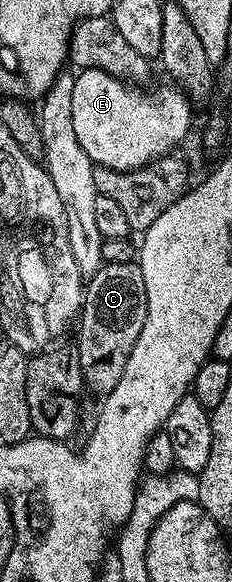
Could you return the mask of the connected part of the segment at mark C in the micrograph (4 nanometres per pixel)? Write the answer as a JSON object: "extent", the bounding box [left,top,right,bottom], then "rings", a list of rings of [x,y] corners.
{"extent":[77,262,147,397],"rings":[[[138,262],[133,263],[104,263],[99,268],[98,273],[90,276],[86,280],[85,290],[83,292],[83,310],[81,318],[77,323],[77,331],[79,327],[79,348],[77,354],[79,357],[79,367],[83,371],[86,382],[93,390],[99,394],[99,397],[105,397],[113,389],[117,389],[117,381],[121,381],[121,373],[125,373],[125,361],[129,361],[129,353],[133,353],[133,345],[137,345],[137,337],[141,337],[141,325],[145,325],[145,313],[147,312],[147,294],[145,293],[145,277],[141,273]]]}

